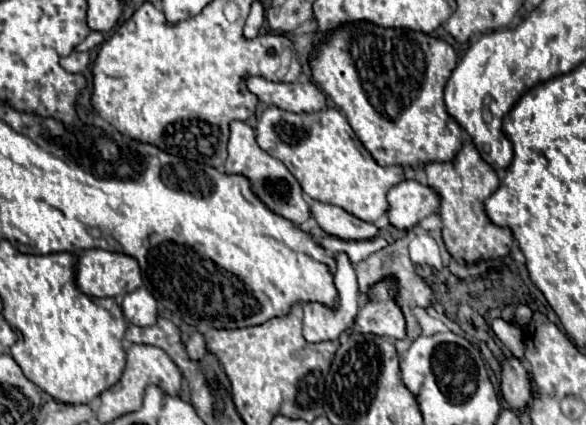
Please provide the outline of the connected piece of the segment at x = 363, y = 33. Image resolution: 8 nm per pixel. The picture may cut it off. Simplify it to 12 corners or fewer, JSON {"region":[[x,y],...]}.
{"region":[[345,24],[313,82],[379,166],[451,162],[455,50]]}

